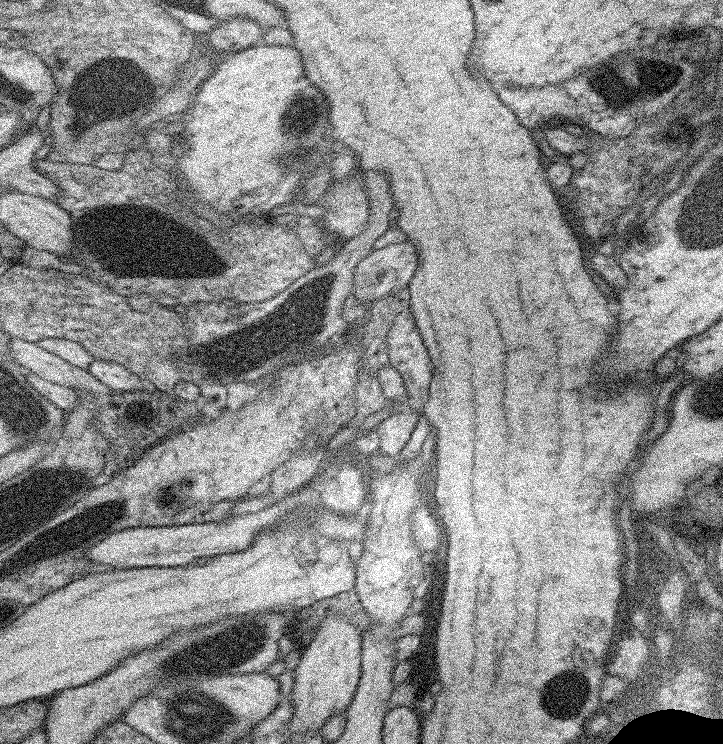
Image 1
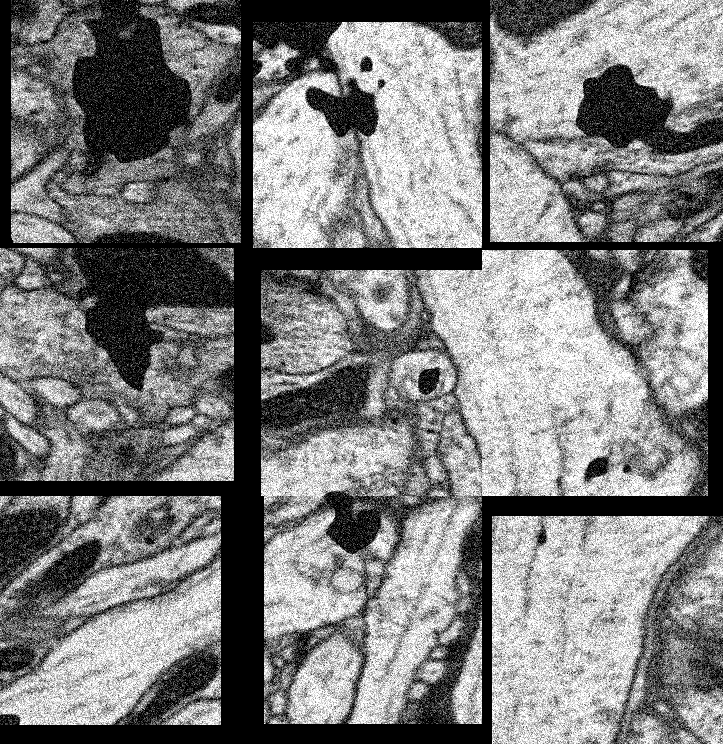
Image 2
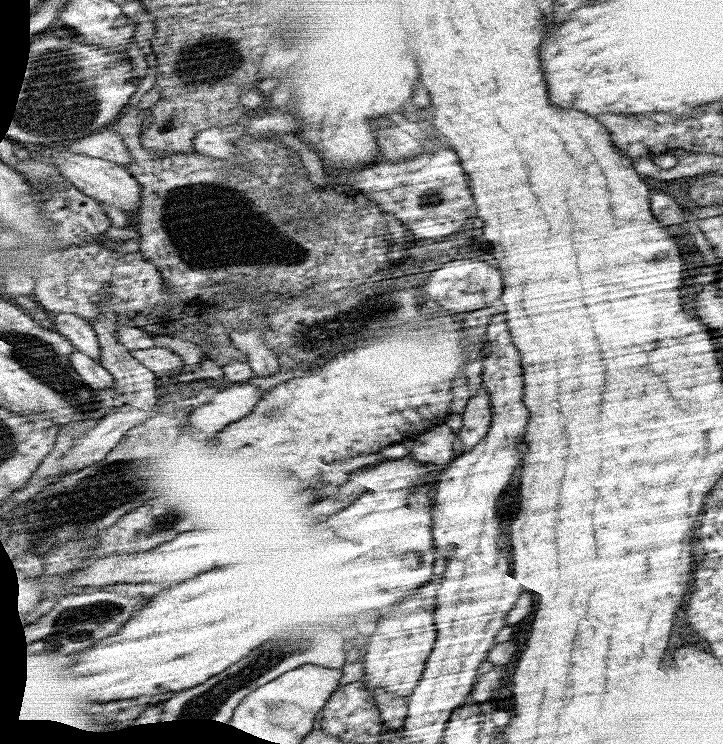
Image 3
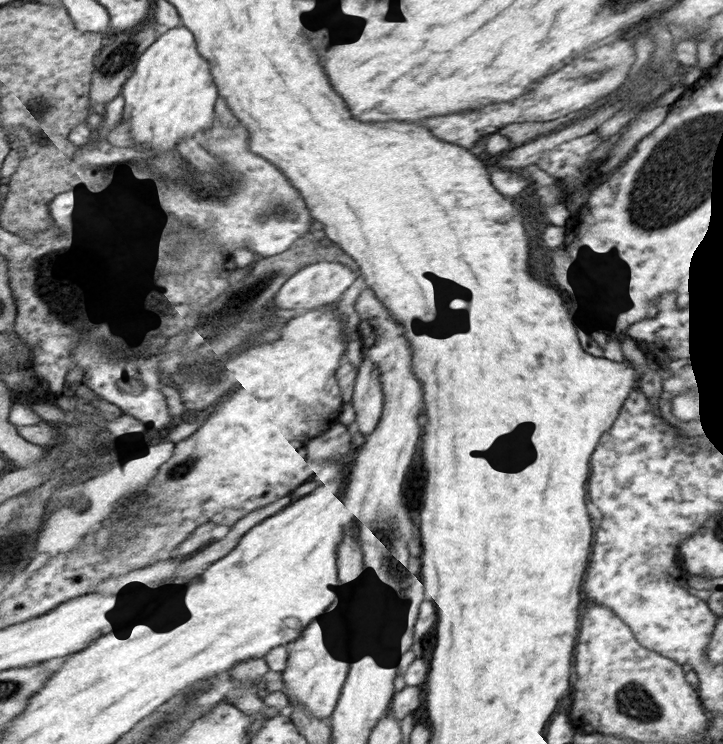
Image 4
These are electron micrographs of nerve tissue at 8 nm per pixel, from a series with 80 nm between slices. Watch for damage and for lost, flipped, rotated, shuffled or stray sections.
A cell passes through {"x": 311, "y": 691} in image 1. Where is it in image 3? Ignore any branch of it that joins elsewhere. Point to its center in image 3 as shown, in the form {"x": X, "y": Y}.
{"x": 401, "y": 644}

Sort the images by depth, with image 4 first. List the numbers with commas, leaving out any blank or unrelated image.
4, 3, 2, 1

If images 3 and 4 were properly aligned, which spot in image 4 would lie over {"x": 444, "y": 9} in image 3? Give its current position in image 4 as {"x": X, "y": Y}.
{"x": 229, "y": 36}

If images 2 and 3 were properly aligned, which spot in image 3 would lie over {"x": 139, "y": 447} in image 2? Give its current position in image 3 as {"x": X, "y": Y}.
{"x": 198, "y": 398}

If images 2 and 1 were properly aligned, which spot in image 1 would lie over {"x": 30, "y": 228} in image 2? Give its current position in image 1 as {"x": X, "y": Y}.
{"x": 16, "y": 201}

